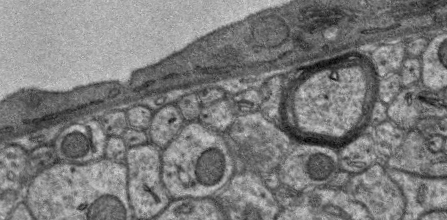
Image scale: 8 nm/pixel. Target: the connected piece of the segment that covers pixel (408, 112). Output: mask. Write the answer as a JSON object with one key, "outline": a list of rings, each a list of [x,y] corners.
{"outline":[[[421,84],[403,87],[394,100],[387,105],[388,121],[404,131],[416,128],[422,117],[419,111],[419,94]]]}

